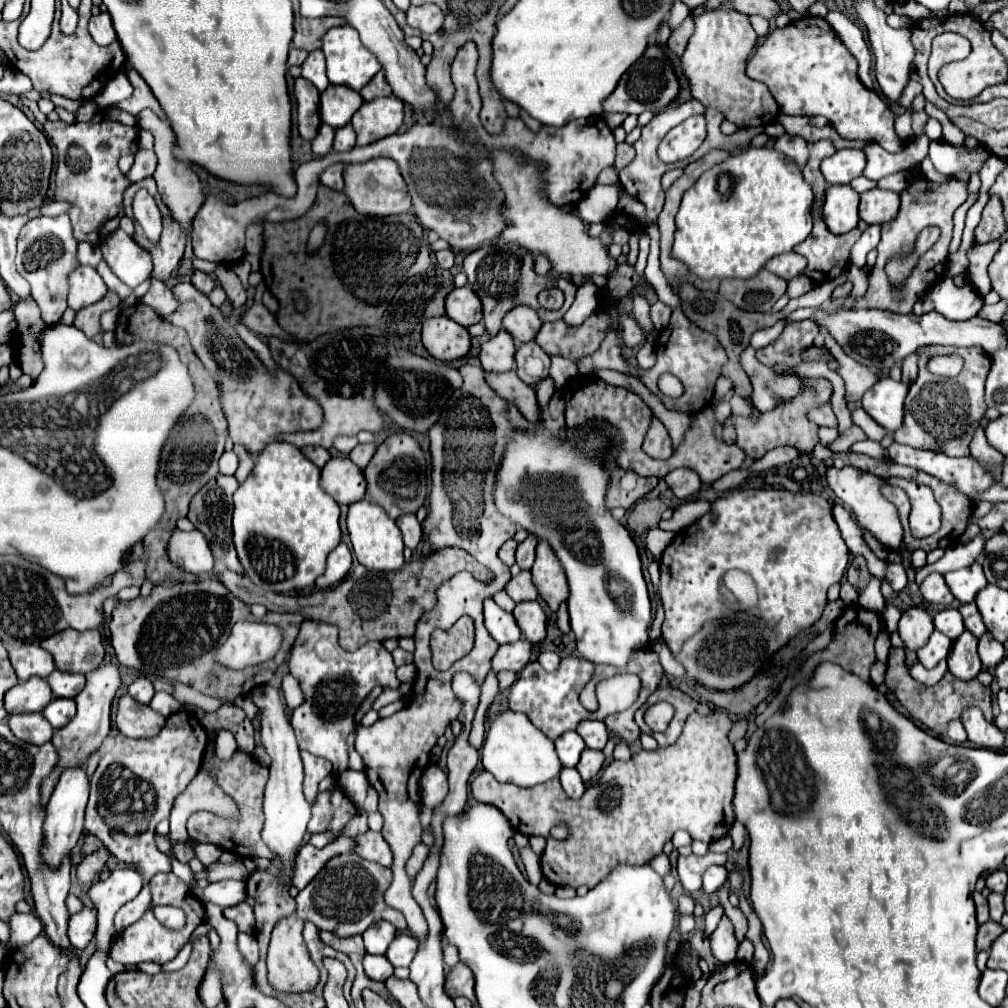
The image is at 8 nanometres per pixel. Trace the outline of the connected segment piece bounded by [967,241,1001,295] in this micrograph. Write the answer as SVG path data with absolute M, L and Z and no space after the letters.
M993 241L993 243L987 243L987 245L973 245L971 251L967 253L967 257L969 257L971 283L979 289L981 295L987 295L987 293L991 291L987 267L989 267L995 251L999 249L999 243L1001 243L1001 241Z

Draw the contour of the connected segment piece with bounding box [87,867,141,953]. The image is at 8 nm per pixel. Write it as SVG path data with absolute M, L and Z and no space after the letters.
M115 869L105 881L95 881L87 889L87 897L95 905L99 913L99 935L97 947L105 953L111 947L111 941L115 937L115 925L113 917L115 913L131 899L137 897L141 891L141 875L135 869Z

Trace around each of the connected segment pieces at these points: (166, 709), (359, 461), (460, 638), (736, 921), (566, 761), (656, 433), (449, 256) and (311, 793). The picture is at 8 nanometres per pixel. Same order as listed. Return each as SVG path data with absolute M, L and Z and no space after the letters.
M159 691L159 693L155 693L155 697L151 699L151 703L149 703L155 711L159 711L161 715L165 715L165 717L169 717L171 713L175 713L175 711L179 711L183 705L177 701L177 699L173 699L173 695L171 693L167 693L167 691Z
M357 445L351 453L349 453L349 459L359 467L359 469L365 469L367 463L371 461L371 457L375 455L375 445Z
M461 617L461 623L453 623L447 631L447 657L441 657L439 645L435 645L435 631L431 633L431 651L433 651L433 665L439 671L447 671L457 659L465 657L473 647L473 621L471 617Z
M729 901L723 903L723 909L725 909L725 915L731 919L733 927L735 927L735 937L737 941L741 943L745 939L745 933L747 933L747 919L743 915L743 911L739 907L733 907Z
M567 731L555 739L555 751L563 767L575 767L579 763L579 755L583 749L585 749L585 743L575 731Z
M653 417L653 421L651 421L649 433L643 441L643 449L649 457L655 457L655 459L669 459L673 453L671 437L669 437L665 425L657 417Z
M443 249L443 251L437 251L437 253L435 253L435 259L437 259L437 265L439 265L439 267L451 269L455 255L453 255L451 249Z
M301 751L301 761L303 761L303 769L305 769L305 783L303 783L305 797L309 799L309 803L313 803L317 797L319 781L331 773L331 763L327 759L311 755L307 751Z

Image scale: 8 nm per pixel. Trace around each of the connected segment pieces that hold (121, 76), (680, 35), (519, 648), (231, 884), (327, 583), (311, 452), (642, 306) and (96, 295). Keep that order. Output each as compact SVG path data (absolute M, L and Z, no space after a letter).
M123 71L115 73L115 77L111 77L111 81L107 81L107 85L103 85L103 93L99 93L99 97L93 97L93 101L99 107L113 107L119 101L131 97L133 87L127 79L127 75Z
M689 15L689 17L683 21L683 25L671 33L671 37L669 37L669 41L667 41L667 47L669 47L675 55L681 57L683 51L685 51L685 47L687 47L687 43L689 43L689 37L693 35L693 31L695 31L695 27L693 27L693 17Z
M519 639L517 643L507 643L499 647L499 651L493 657L493 673L499 671L513 671L519 673L531 657L531 643L525 639Z
M219 881L219 883L211 883L205 889L205 897L221 907L231 907L237 905L241 901L245 901L247 893L245 893L245 883L243 881Z
M339 543L327 559L327 571L315 581L317 589L329 589L343 581L351 569L351 549L345 543Z
M303 447L301 451L303 451L303 455L305 455L309 461L313 461L319 469L331 459L331 453L329 453L327 449L323 449L323 447Z
M639 293L633 295L633 315L637 319L637 323L641 325L641 329L649 335L655 327L653 327L653 321L649 317L649 303L645 297L641 297Z
M79 267L69 275L69 307L79 311L105 297L107 285L93 267Z

